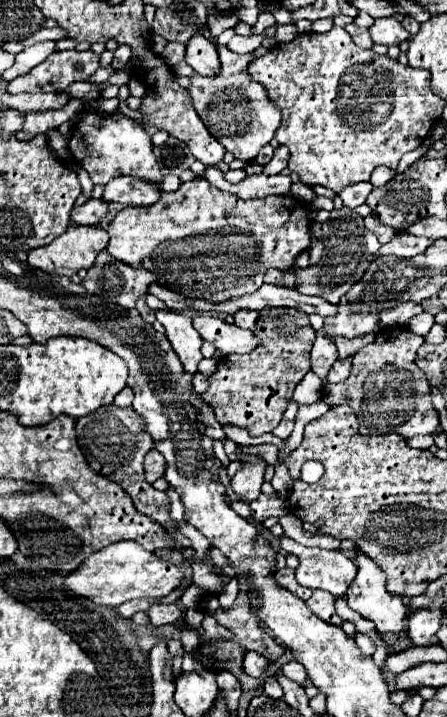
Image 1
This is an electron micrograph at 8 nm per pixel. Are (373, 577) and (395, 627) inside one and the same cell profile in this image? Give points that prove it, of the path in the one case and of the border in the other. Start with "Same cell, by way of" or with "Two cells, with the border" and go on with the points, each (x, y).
Same cell, by way of (375, 602)

